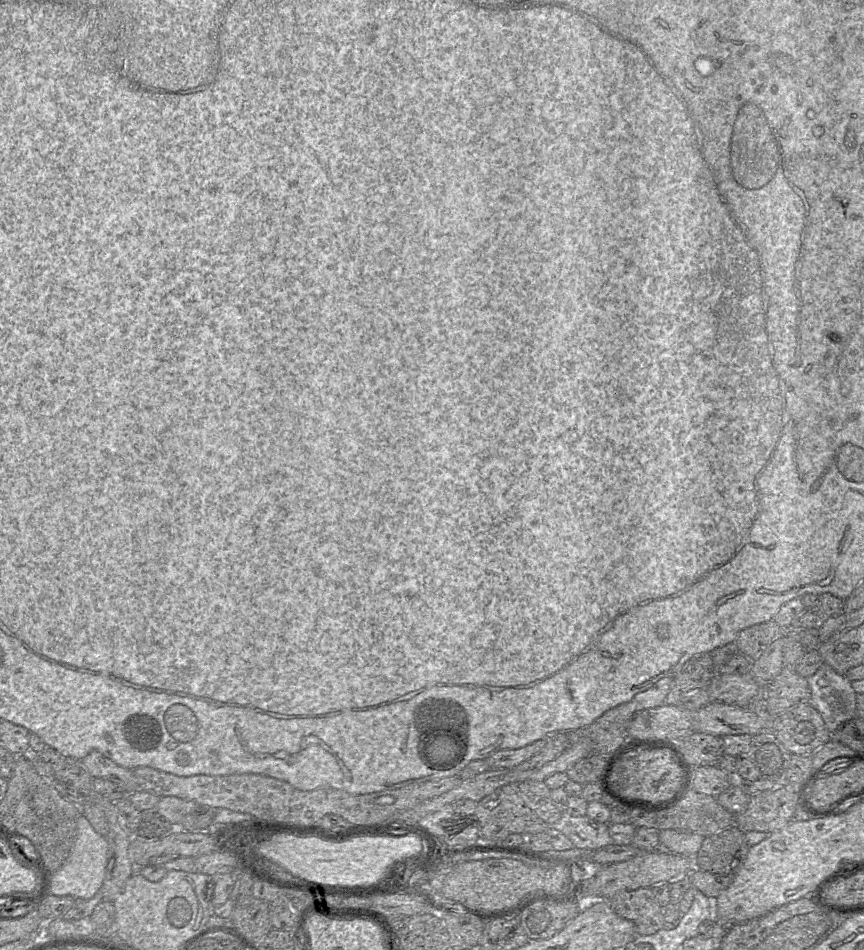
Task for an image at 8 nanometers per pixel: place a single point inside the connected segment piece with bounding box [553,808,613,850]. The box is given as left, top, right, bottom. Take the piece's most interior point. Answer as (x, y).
(585, 833)

